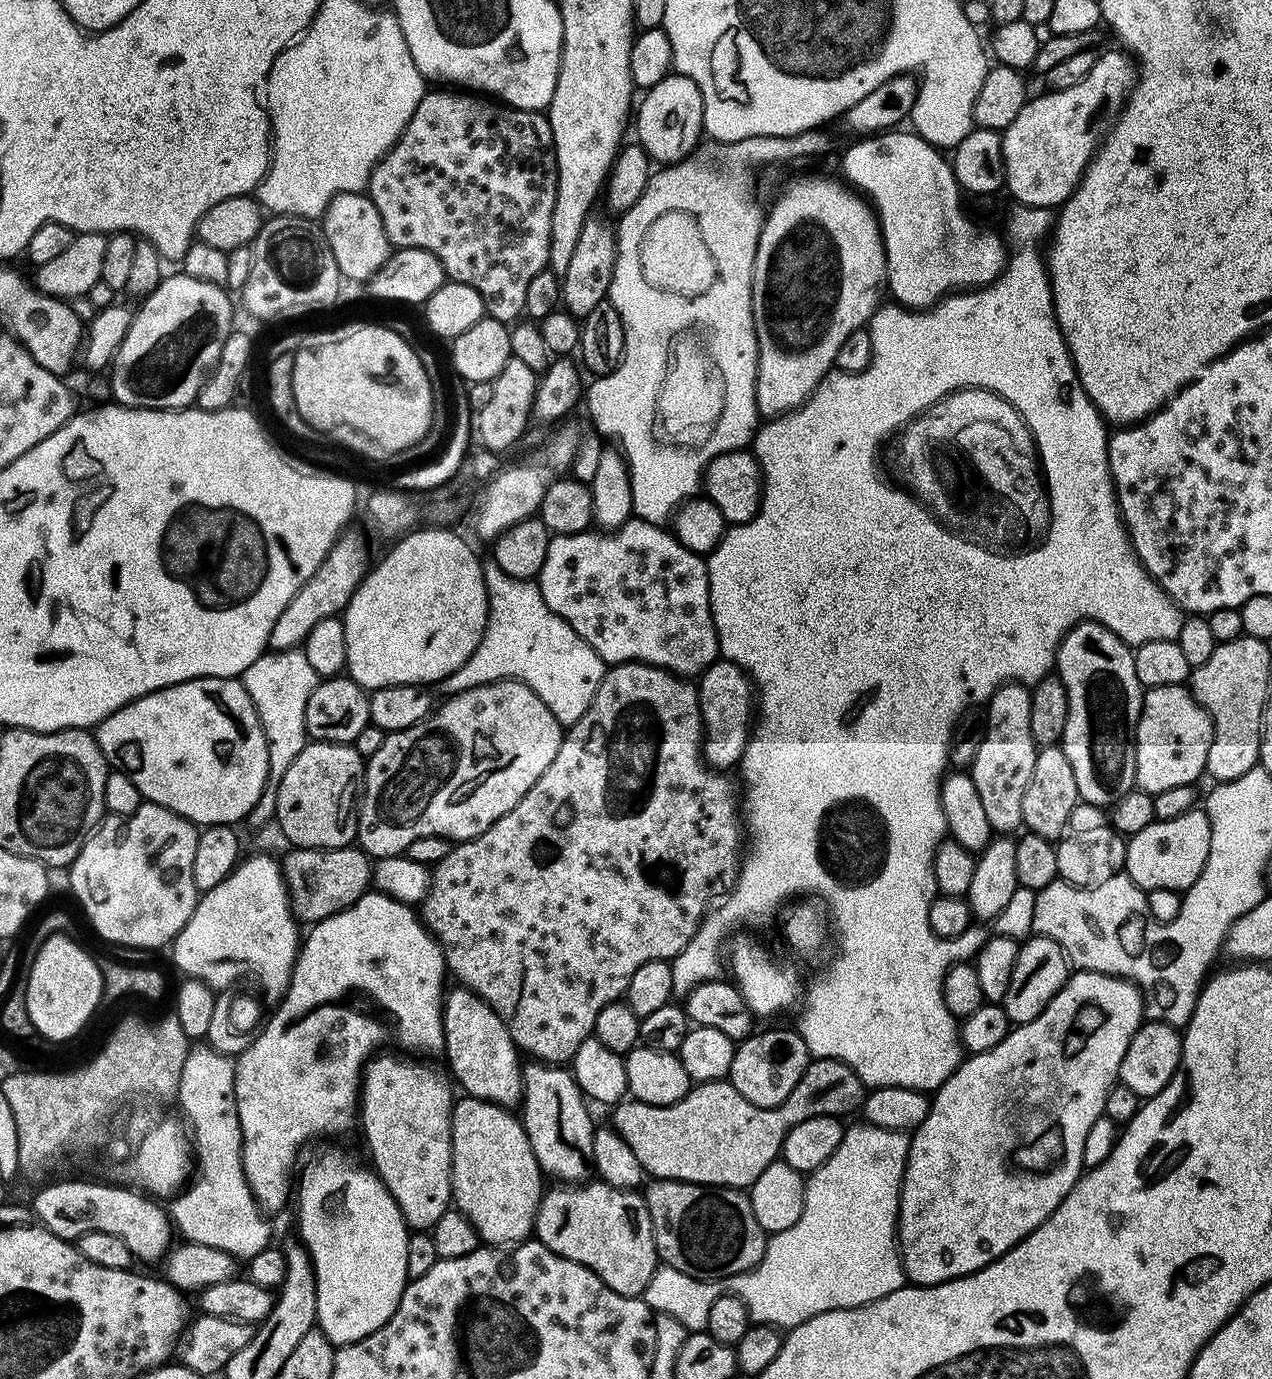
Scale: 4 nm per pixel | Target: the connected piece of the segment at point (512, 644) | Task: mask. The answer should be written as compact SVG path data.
M491 556L481 561L481 568L487 588L487 625L474 654L454 674L440 680L439 687L445 688L445 693L455 694L498 680L520 680L546 702L561 726L578 722L604 678L604 660L550 610L535 579L516 579L506 574Z

